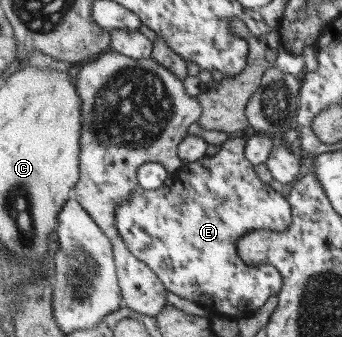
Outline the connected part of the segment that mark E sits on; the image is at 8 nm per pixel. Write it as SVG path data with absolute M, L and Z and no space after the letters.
M241 135L229 138L223 143L223 148L221 148L217 154L206 155L192 163L184 162L178 170L179 176L177 181L175 181L171 187L147 190L146 188L139 186L139 188L135 189L135 193L131 193L131 198L130 200L127 200L126 204L119 205L118 210L119 234L121 234L126 240L126 244L130 247L131 252L133 252L139 260L147 263L149 267L159 275L159 279L163 282L163 285L168 289L168 291L176 294L180 298L203 306L208 309L211 314L236 319L241 317L247 318L258 312L261 306L269 300L269 296L279 296L285 282L278 270L278 267L275 265L269 263L250 265L243 261L243 257L239 255L238 242L241 241L246 234L253 232L253 230L275 230L279 232L287 232L294 221L294 213L289 199L285 198L283 194L277 192L275 188L271 188L269 183L263 182L263 180L257 176L255 165L246 157L246 146L247 139L245 139L245 137L243 138Z

